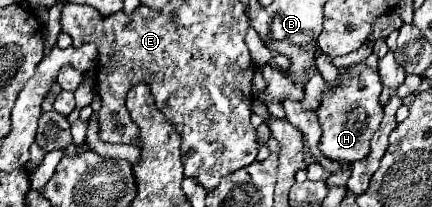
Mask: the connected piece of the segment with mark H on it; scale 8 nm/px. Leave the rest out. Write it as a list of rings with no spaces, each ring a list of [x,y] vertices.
[[[319,54],[315,60],[315,68],[325,76],[325,80],[335,86],[335,94],[331,98],[323,98],[323,106],[317,110],[319,124],[323,128],[323,136],[319,140],[319,150],[337,162],[353,162],[363,160],[369,154],[369,142],[375,130],[379,128],[379,122],[383,118],[383,106],[379,106],[379,94],[381,94],[381,82],[379,74],[373,68],[367,68],[365,64],[355,64],[347,70],[343,80],[339,81],[339,72],[345,72],[343,68],[335,68],[331,64],[331,58],[325,54]]]

